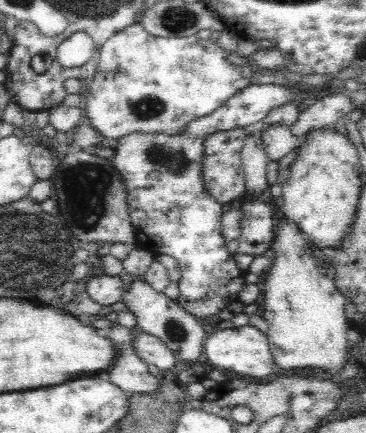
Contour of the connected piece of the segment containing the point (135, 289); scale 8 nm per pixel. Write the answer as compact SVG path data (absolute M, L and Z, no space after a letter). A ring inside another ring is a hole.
M132 275L133 281L128 283L129 289L127 289L122 296L121 302L125 304L127 311L131 312L135 316L137 324L135 328L140 329L141 332L147 333L157 337L160 341L163 341L167 348L175 354L175 359L179 363L179 367L199 361L204 361L204 342L207 339L207 326L198 322L195 317L190 313L187 313L175 300L171 300L164 293L154 291L152 286L147 281L139 279Z

